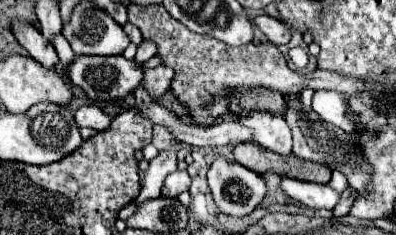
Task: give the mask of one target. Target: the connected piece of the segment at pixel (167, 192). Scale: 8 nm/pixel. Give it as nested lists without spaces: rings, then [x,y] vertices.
[[[173,171],[165,179],[163,189],[161,189],[161,195],[163,197],[177,197],[179,193],[189,191],[189,185],[191,185],[191,179],[189,179],[187,171]]]

